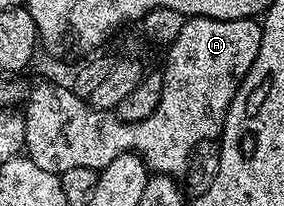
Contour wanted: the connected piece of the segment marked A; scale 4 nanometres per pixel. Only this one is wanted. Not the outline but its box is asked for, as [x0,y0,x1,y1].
[23,18,262,176]

